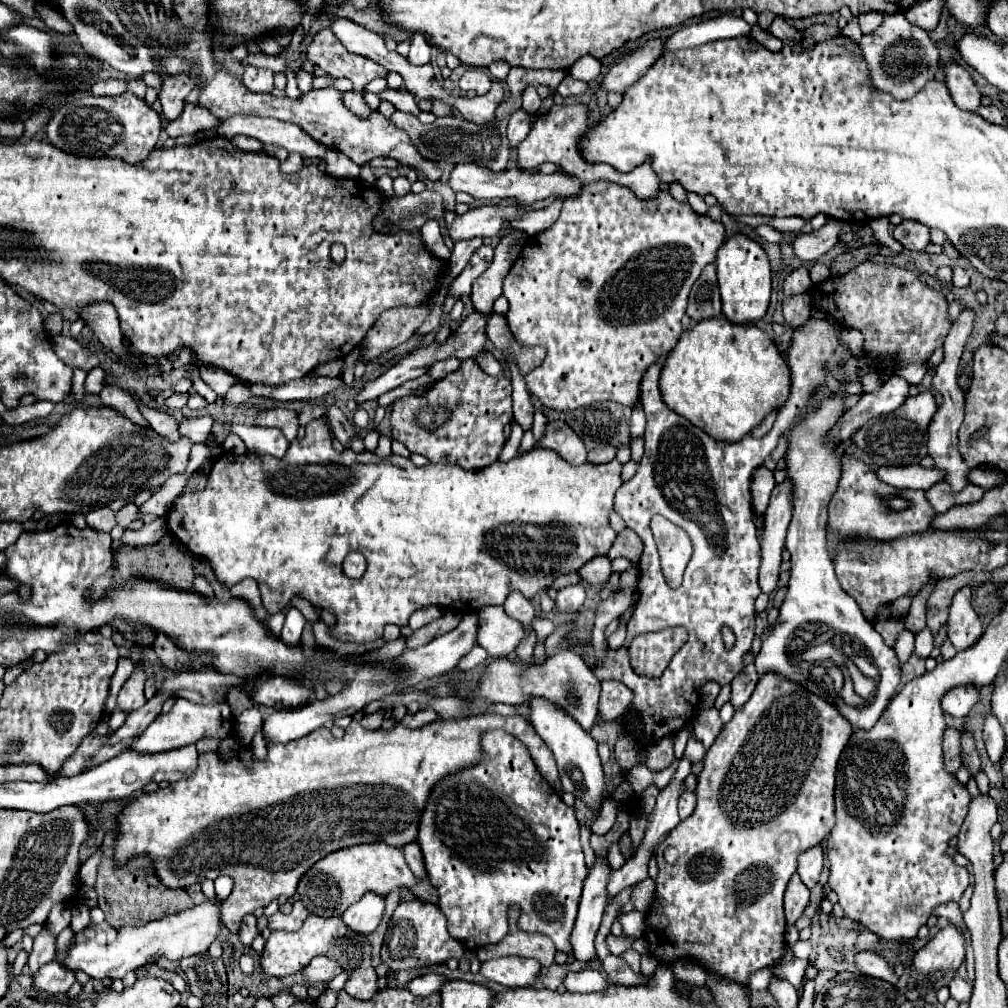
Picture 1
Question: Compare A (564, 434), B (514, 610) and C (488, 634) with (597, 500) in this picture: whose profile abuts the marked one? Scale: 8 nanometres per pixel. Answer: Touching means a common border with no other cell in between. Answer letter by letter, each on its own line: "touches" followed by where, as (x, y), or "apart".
A: touches (563, 458)
B: touches (517, 592)
C: touches (488, 605)

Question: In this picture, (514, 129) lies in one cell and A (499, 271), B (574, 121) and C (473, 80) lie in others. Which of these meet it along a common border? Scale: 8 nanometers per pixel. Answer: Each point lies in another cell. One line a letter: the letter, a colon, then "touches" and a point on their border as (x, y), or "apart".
A: apart
B: touches (523, 139)
C: apart

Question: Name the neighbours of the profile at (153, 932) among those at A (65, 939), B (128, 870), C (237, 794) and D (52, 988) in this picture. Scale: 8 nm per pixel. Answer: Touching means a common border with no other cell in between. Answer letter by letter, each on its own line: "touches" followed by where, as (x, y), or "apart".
A: touches (67, 946)
B: touches (148, 922)
C: touches (219, 915)
D: touches (66, 968)

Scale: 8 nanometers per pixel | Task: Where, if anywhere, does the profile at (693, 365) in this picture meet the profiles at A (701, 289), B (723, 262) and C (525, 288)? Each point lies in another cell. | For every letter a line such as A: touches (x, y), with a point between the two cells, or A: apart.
A: touches (708, 318)
B: touches (736, 323)
C: touches (675, 344)

